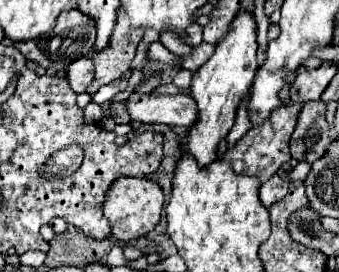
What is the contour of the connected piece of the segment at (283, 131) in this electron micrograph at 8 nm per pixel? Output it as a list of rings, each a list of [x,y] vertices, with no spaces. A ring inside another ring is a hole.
[[[289,103],[289,105],[283,105],[281,109],[277,109],[273,113],[273,117],[269,117],[269,121],[265,125],[261,125],[261,129],[249,129],[245,133],[245,137],[233,147],[229,149],[227,153],[221,155],[223,161],[229,161],[231,167],[237,171],[237,173],[249,173],[249,175],[255,175],[259,177],[261,183],[265,183],[267,179],[271,179],[283,163],[291,161],[291,153],[289,153],[289,139],[291,139],[291,133],[295,129],[295,123],[297,123],[297,113],[301,111],[301,105],[295,105],[295,103]],[[247,163],[251,163],[251,171],[247,171]]]

